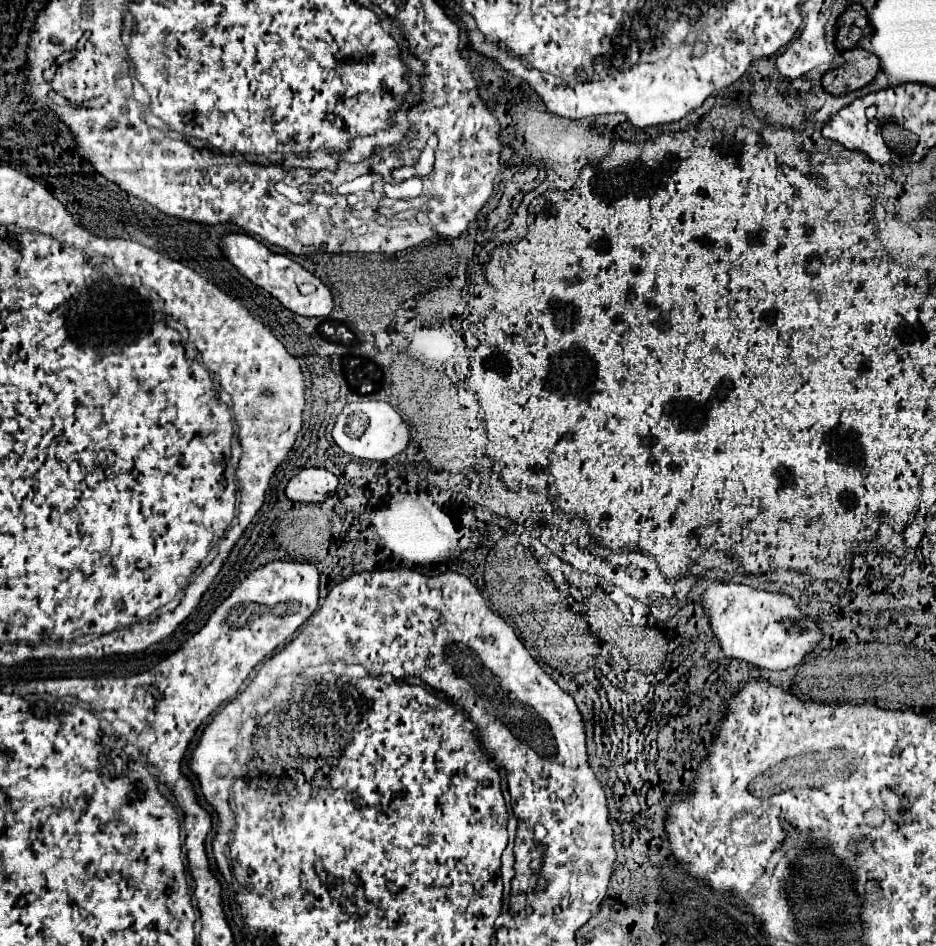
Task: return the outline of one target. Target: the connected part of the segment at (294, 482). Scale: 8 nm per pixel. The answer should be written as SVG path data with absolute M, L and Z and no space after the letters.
M304 468L286 486L284 494L292 502L324 502L336 492L338 480L324 468Z

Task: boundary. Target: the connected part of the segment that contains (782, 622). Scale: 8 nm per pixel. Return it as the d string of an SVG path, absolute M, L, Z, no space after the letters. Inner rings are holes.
M716 580L704 590L702 608L724 656L744 660L758 668L792 668L800 660L804 660L804 656L812 652L812 648L820 640L820 628L812 620L804 620L802 612L786 594L762 592L744 584ZM792 618L800 618L800 626L792 624Z

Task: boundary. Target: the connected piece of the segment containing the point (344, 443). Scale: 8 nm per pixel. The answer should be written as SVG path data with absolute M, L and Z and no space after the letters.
M368 400L368 402L352 402L344 406L332 428L332 438L346 454L366 460L390 460L406 448L410 440L410 432L408 432L408 424L400 418L400 414L390 404L380 400Z

